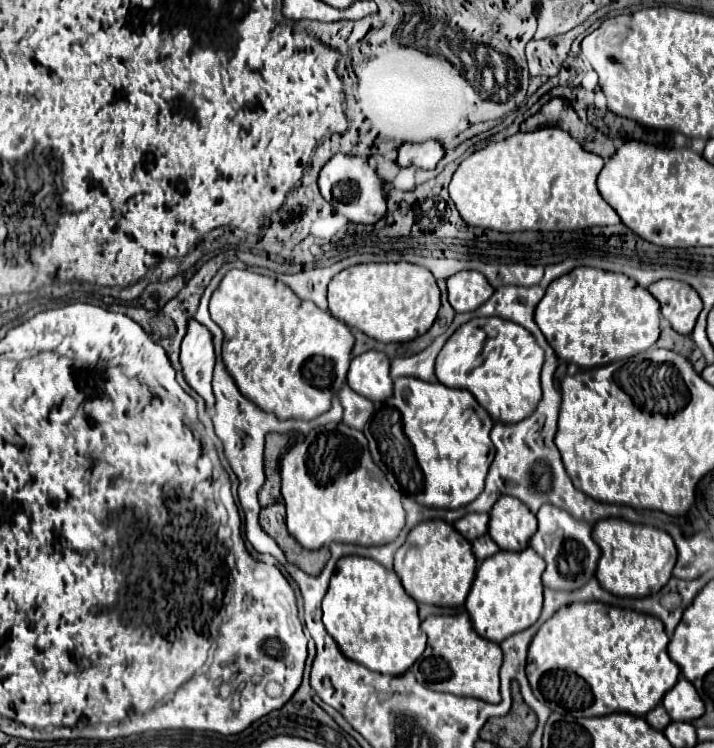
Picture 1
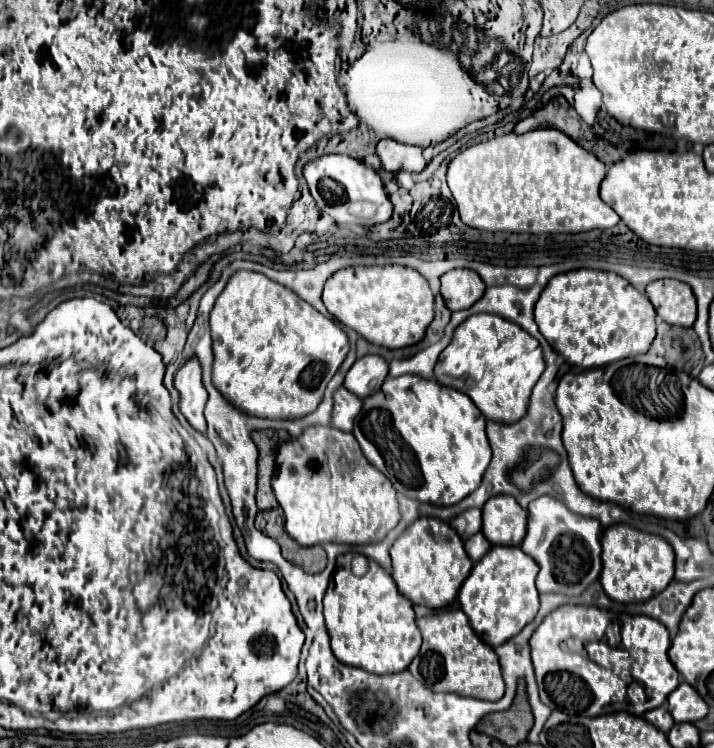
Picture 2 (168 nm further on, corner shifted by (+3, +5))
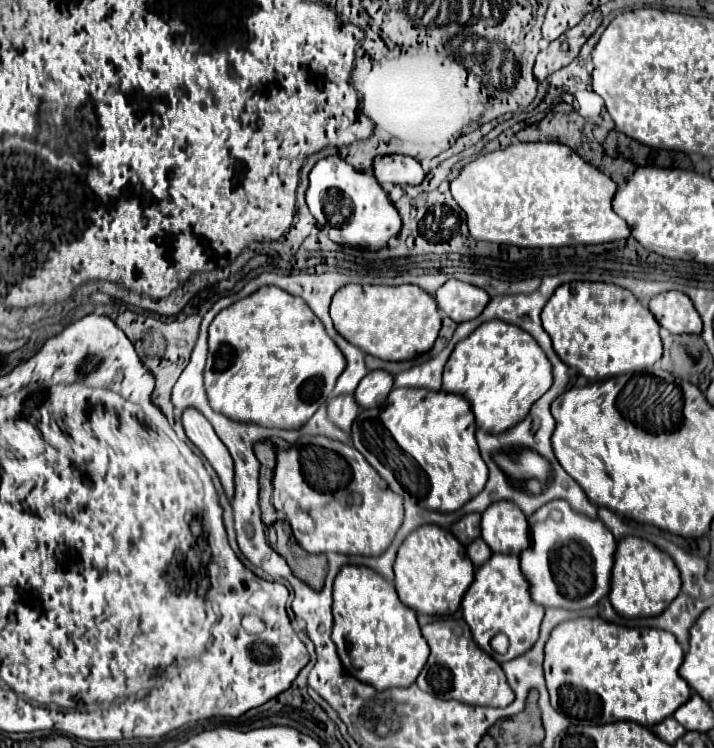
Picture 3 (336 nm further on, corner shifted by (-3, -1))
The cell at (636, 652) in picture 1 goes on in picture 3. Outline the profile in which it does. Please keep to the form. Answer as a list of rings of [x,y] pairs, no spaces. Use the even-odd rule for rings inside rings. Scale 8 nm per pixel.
[[[602,618],[558,624],[546,642],[544,674],[556,712],[576,726],[632,720],[652,728],[690,700],[690,686],[678,674],[684,652],[674,634],[654,628],[626,628]]]

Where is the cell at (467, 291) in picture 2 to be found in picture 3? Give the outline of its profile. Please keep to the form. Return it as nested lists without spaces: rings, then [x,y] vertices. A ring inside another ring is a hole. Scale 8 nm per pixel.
[[[448,280],[444,286],[438,288],[436,292],[436,302],[438,308],[452,318],[456,324],[466,322],[466,320],[474,320],[476,316],[482,314],[482,310],[486,308],[490,296],[466,282],[460,280]]]

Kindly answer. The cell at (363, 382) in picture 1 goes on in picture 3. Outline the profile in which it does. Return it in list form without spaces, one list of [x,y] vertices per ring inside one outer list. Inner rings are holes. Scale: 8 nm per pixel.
[[[374,370],[374,372],[366,374],[354,392],[358,406],[360,408],[382,406],[388,392],[392,390],[392,382],[394,382],[394,376],[384,370]]]

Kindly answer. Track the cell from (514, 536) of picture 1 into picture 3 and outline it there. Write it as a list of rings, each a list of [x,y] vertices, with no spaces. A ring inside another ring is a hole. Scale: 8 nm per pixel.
[[[508,500],[490,504],[482,514],[482,538],[492,552],[520,554],[530,546],[530,530],[522,510]]]

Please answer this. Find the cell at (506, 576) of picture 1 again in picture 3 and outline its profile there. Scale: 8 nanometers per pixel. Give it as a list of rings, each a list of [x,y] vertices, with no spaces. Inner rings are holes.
[[[492,554],[474,576],[472,586],[464,594],[462,600],[462,612],[464,620],[472,630],[474,642],[488,654],[492,654],[490,640],[498,632],[504,632],[510,640],[508,652],[504,656],[498,656],[496,660],[502,664],[506,660],[522,656],[526,650],[530,650],[540,634],[540,624],[544,618],[544,606],[536,604],[530,598],[530,586],[520,570],[520,562],[516,554]]]

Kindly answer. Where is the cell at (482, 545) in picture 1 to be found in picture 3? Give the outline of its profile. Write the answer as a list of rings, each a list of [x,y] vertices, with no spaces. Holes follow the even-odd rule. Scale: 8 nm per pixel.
[[[476,538],[472,544],[466,546],[466,550],[468,550],[468,556],[470,556],[474,568],[482,566],[482,562],[486,562],[486,558],[490,558],[490,554],[492,554],[490,548],[486,546],[486,542],[482,542],[482,538]]]

